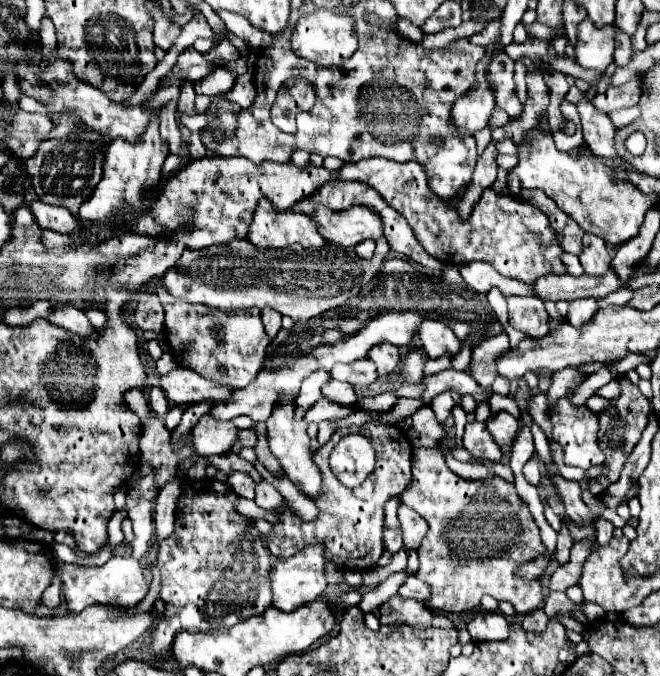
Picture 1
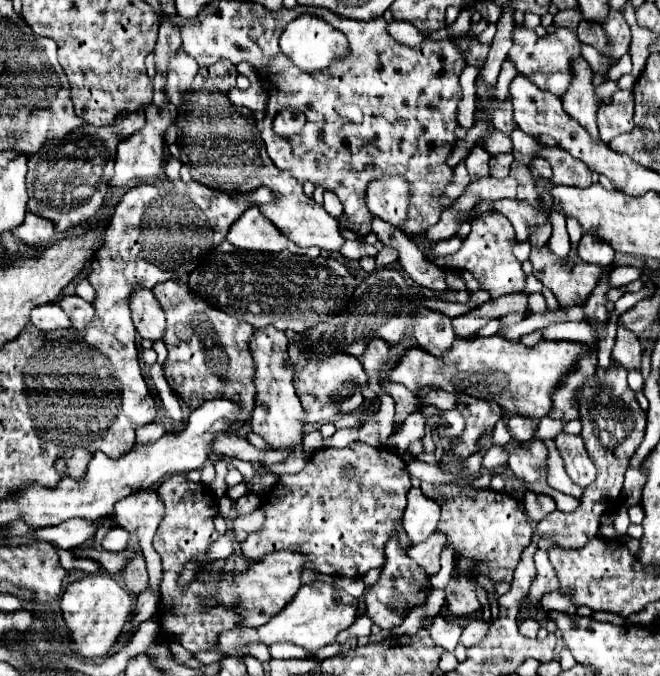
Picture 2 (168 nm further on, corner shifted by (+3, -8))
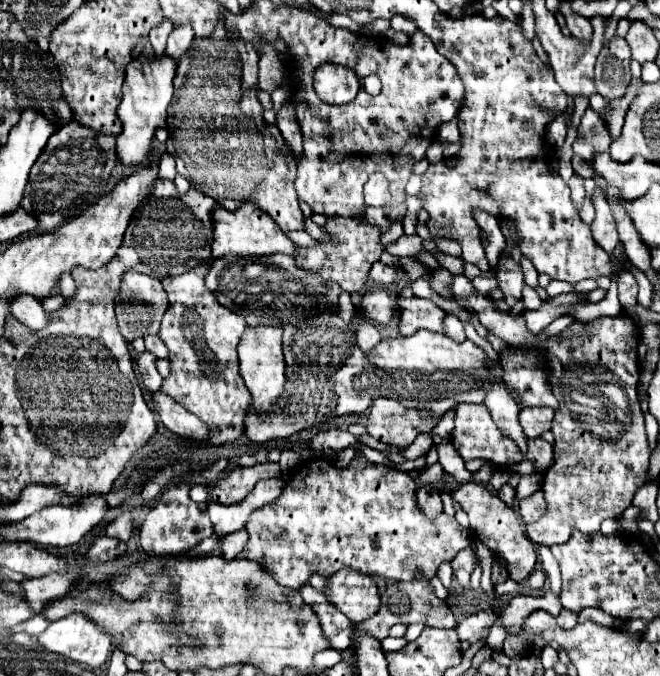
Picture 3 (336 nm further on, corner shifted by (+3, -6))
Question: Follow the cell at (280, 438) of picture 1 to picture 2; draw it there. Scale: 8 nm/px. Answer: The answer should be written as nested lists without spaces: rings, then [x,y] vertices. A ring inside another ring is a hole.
[[[273,326],[255,330],[249,340],[249,350],[253,356],[253,366],[255,366],[255,388],[257,388],[251,428],[255,434],[267,440],[275,450],[291,446],[291,444],[301,444],[303,426],[305,426],[303,424],[305,412],[293,388],[293,368],[289,366],[287,348],[289,348],[289,340],[285,332],[279,332]]]

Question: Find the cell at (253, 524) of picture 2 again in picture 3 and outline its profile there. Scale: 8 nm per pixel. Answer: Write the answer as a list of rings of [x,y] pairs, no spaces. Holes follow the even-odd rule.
[[[237,530],[237,532],[227,534],[227,536],[221,540],[221,552],[223,552],[223,558],[229,558],[229,560],[237,558],[237,556],[241,554],[241,550],[245,548],[247,538],[249,538],[247,530]]]

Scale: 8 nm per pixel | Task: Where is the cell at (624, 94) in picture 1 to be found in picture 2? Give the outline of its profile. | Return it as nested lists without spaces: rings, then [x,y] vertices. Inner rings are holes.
[[[617,92],[611,104],[601,104],[599,108],[599,138],[609,144],[615,136],[633,130],[633,94]],[[625,94],[625,96],[621,96]],[[629,98],[629,100],[621,100]]]

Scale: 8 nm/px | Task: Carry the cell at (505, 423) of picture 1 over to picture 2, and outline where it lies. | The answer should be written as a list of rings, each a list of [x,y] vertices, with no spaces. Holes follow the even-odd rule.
[[[511,416],[509,420],[509,430],[519,442],[527,442],[535,436],[539,422],[535,420],[525,420],[525,416]]]

